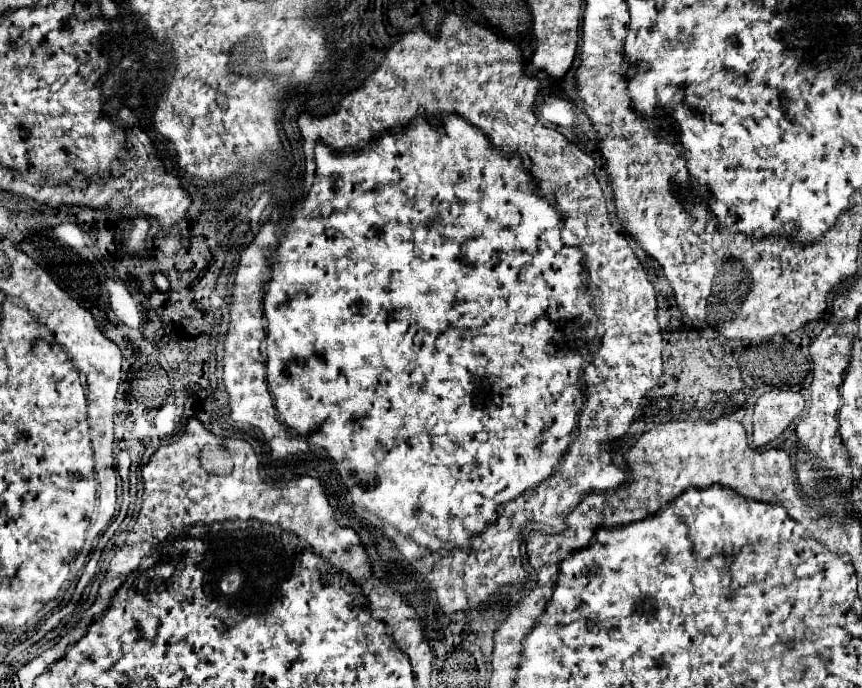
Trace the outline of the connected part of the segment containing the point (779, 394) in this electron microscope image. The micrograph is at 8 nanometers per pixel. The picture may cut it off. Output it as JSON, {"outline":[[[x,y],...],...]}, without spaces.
{"outline":[[[787,387],[761,395],[753,409],[753,445],[759,449],[775,441],[803,409],[805,399]]]}

